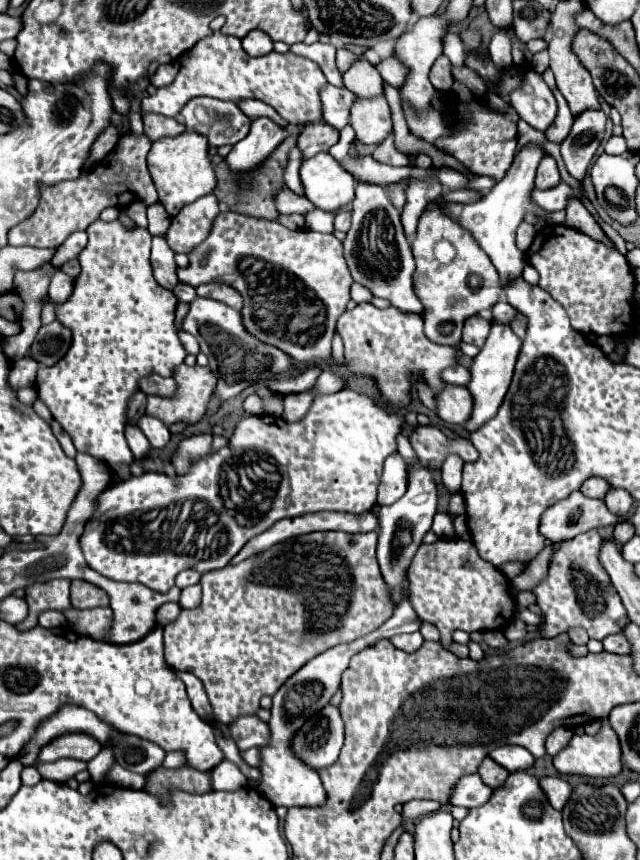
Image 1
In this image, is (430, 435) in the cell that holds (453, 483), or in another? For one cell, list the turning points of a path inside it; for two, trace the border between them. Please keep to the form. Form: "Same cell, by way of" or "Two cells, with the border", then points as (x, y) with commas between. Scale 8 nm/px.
Two cells, with the border (441, 471), (444, 462), (448, 459), (448, 456), (459, 456), (465, 463)

